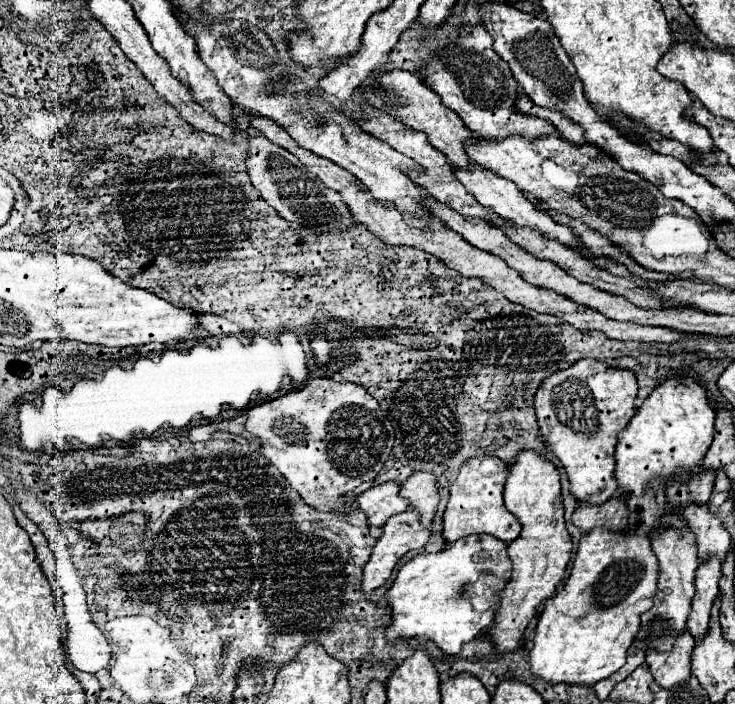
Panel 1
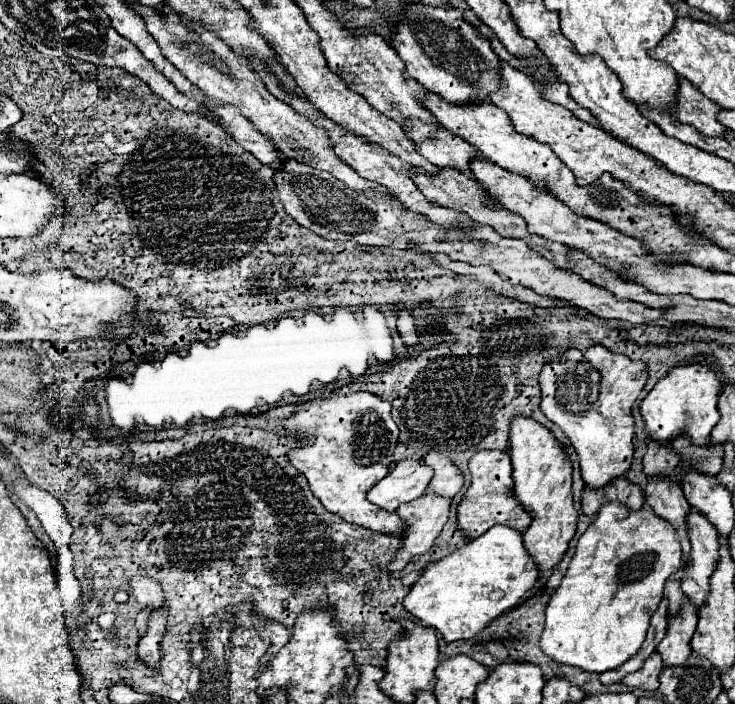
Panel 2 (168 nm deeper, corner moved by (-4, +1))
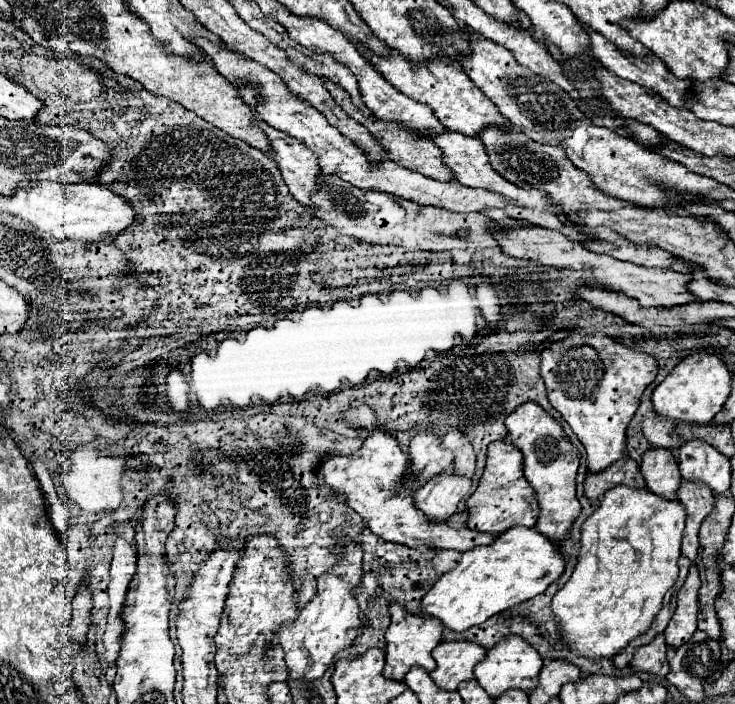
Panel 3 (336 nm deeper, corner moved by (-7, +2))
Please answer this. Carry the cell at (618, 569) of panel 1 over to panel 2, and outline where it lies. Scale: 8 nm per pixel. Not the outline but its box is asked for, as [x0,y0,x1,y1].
[541,501,683,673]

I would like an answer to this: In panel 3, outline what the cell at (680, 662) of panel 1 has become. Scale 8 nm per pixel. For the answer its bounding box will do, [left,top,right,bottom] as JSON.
[664,566,700,648]

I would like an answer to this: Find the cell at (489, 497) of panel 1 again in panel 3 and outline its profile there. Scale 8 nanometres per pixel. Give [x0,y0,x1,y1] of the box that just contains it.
[466,442,538,534]

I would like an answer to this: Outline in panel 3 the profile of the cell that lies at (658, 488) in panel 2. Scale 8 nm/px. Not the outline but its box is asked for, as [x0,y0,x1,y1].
[640,448,682,500]

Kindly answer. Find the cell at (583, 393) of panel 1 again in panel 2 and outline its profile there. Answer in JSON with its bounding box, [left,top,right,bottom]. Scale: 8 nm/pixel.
[539,345,647,489]

